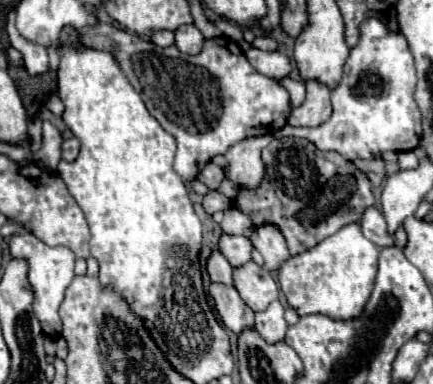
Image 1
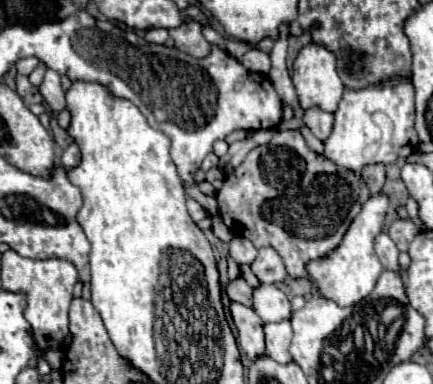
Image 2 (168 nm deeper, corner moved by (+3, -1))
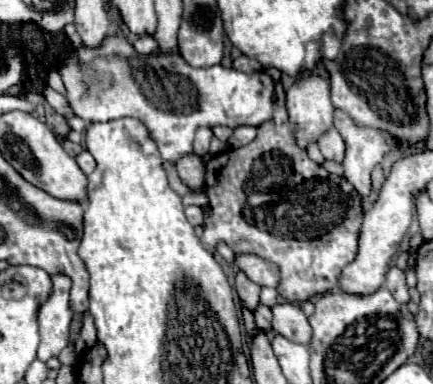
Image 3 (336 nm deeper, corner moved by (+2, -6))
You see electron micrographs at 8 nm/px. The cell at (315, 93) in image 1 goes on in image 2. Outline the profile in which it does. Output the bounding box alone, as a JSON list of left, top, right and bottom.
[302,108,334,142]

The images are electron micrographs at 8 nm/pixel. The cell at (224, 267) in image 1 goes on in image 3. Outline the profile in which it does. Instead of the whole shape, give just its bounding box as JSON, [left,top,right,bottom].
[253,303,271,331]

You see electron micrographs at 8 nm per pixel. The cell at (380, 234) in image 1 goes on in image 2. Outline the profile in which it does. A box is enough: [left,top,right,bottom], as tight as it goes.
[376,234,400,272]

